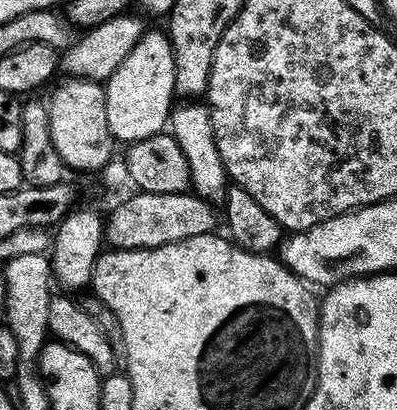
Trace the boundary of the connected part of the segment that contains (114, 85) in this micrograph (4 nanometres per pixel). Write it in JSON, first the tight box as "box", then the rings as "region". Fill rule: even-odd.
{"box":[105,29,175,144],"region":[[[147,29],[129,56],[105,83],[107,123],[115,141],[131,144],[161,133],[169,123],[175,97],[175,64],[165,31]]]}

